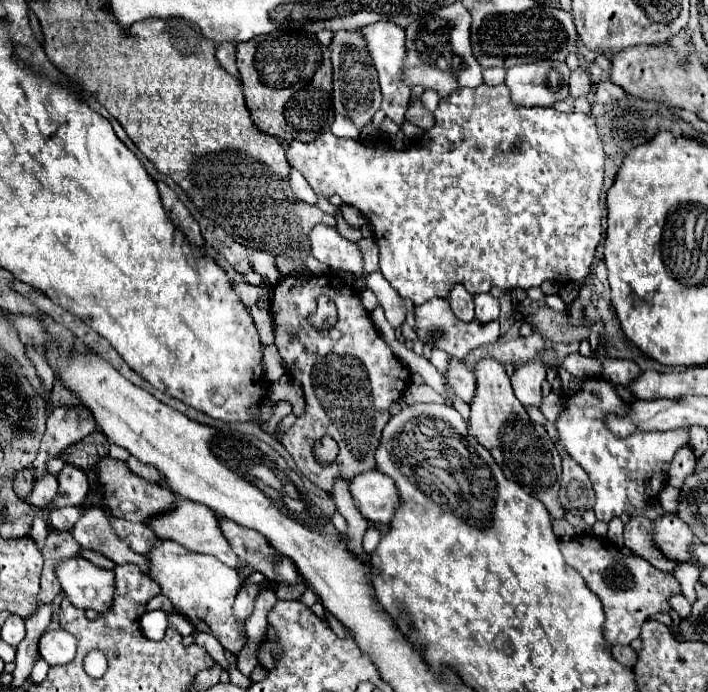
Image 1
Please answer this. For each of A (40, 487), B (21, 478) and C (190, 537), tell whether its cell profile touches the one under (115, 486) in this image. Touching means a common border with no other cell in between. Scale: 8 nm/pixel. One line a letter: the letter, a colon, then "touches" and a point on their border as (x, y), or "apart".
A: apart
B: apart
C: touches (163, 513)

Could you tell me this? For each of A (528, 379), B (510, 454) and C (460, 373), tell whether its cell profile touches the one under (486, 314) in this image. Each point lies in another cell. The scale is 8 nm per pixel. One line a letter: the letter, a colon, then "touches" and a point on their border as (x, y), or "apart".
A: apart
B: apart
C: apart

